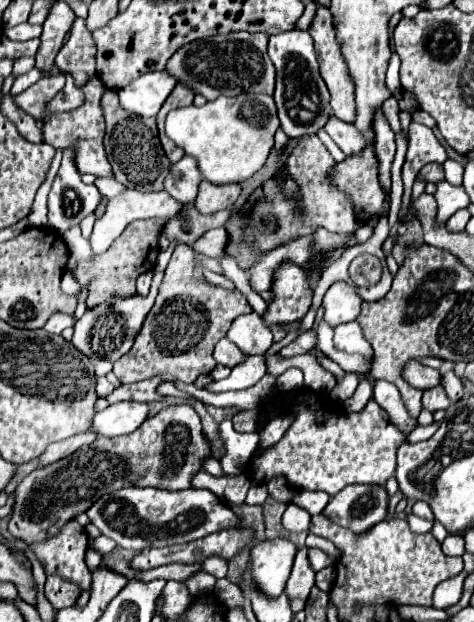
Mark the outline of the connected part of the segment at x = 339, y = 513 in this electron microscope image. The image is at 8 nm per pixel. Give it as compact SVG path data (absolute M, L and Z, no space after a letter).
M372 484L348 486L328 502L324 514L352 532L366 532L388 516L386 488Z

